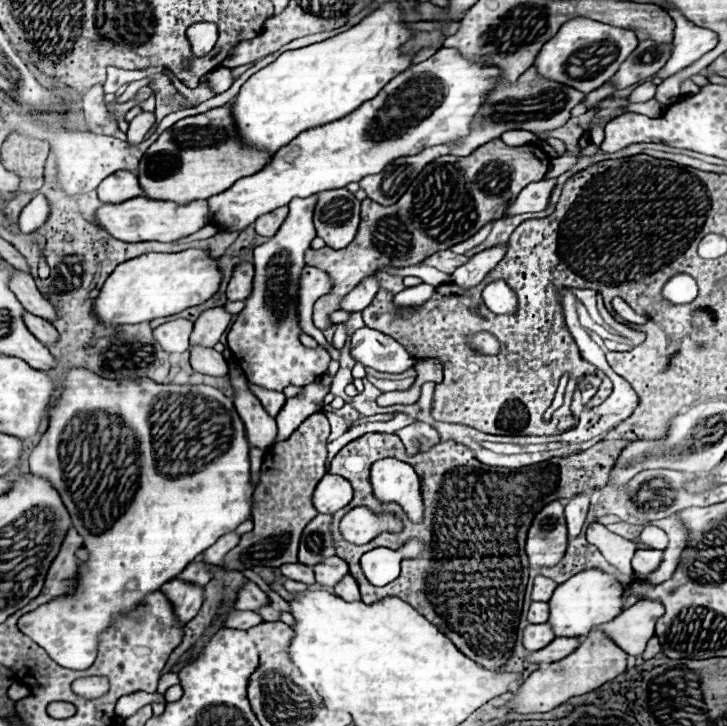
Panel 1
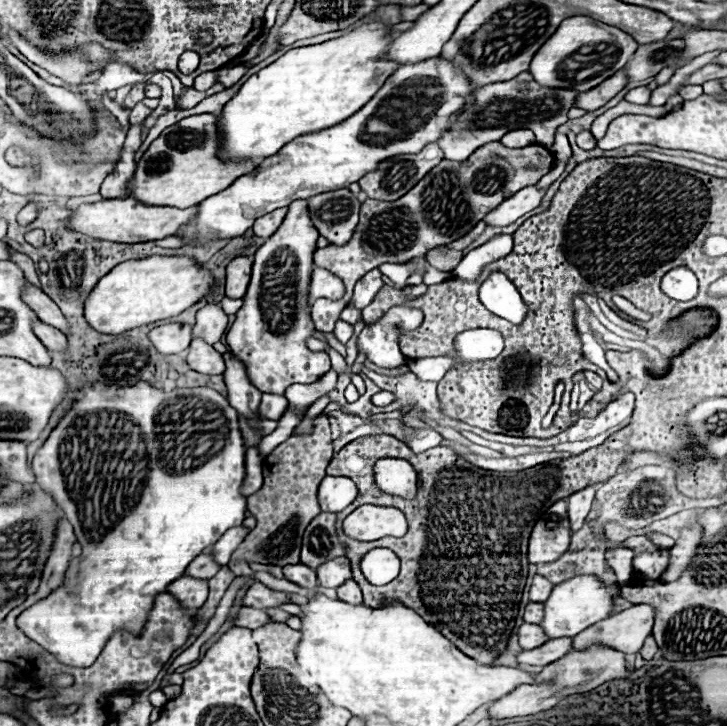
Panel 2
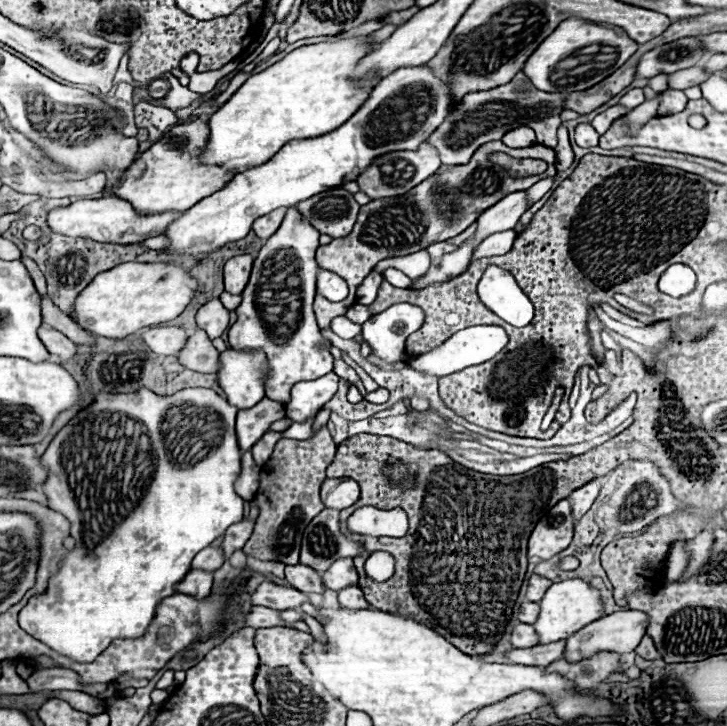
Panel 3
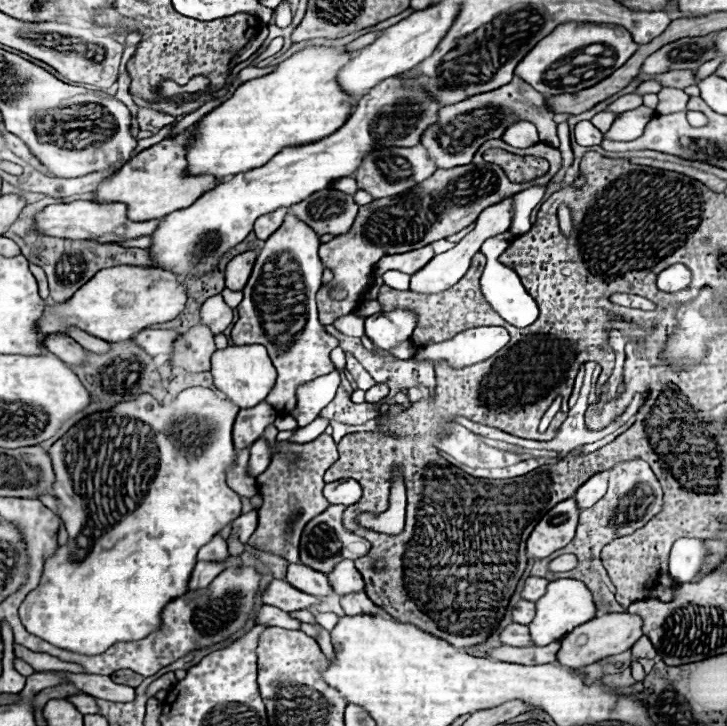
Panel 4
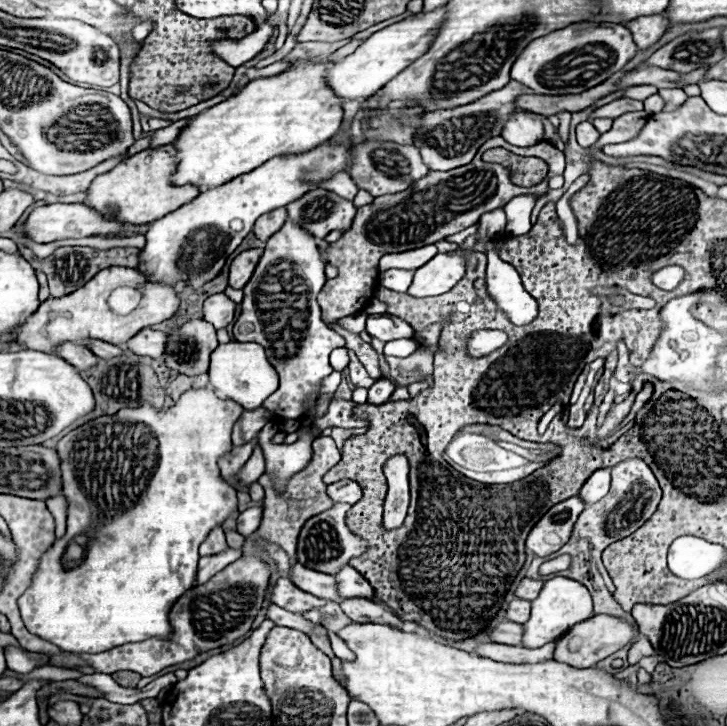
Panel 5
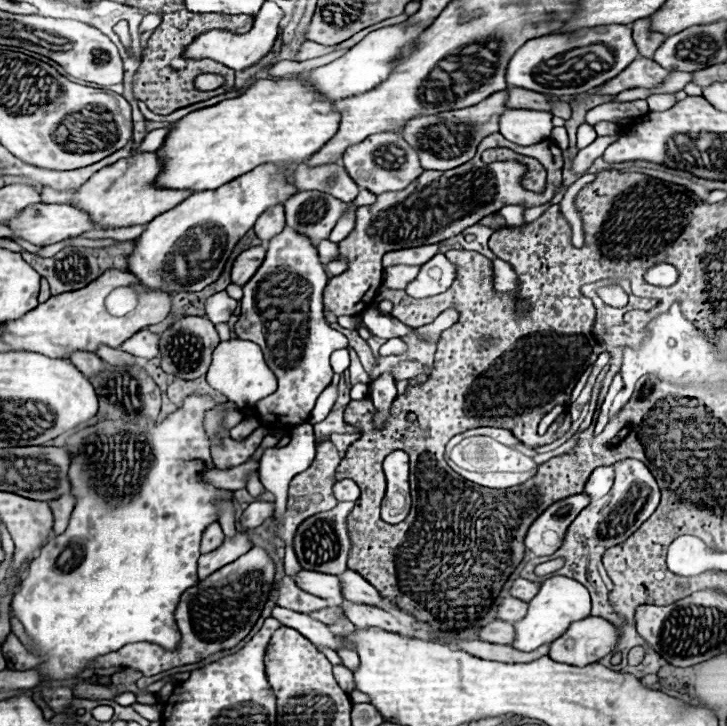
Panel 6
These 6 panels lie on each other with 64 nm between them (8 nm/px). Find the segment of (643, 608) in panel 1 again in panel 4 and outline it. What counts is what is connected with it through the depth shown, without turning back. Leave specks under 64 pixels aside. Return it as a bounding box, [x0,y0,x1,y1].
[556,612,642,668]

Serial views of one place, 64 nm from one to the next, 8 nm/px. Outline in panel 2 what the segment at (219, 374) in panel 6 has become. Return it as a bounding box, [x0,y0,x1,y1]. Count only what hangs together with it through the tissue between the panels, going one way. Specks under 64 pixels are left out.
[222,352,278,440]

